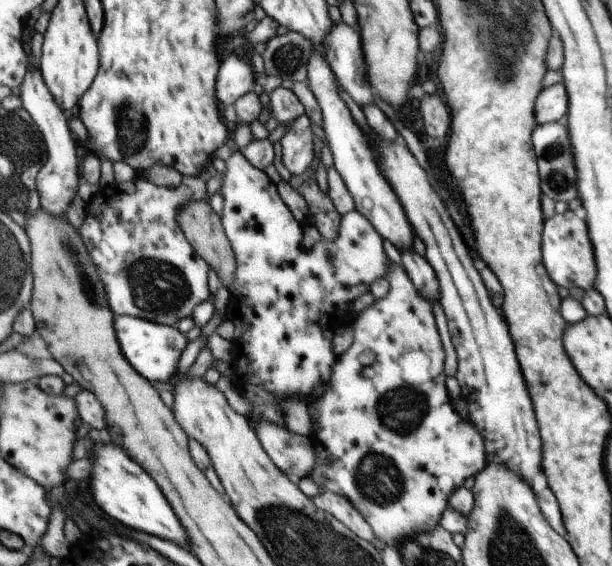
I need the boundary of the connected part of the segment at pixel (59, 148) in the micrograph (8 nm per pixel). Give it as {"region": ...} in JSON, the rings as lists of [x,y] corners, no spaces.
{"region":[[[31,65],[27,73],[26,79],[23,81],[21,90],[21,98],[23,108],[33,117],[33,121],[37,123],[37,127],[41,129],[41,133],[46,141],[49,158],[46,165],[41,169],[37,176],[37,191],[42,207],[47,209],[47,213],[51,215],[59,215],[63,217],[67,213],[67,209],[73,205],[73,199],[77,197],[82,179],[79,170],[79,161],[77,161],[77,143],[71,135],[69,123],[63,115],[63,111],[57,106],[57,103],[43,79],[43,73],[37,65]]]}

